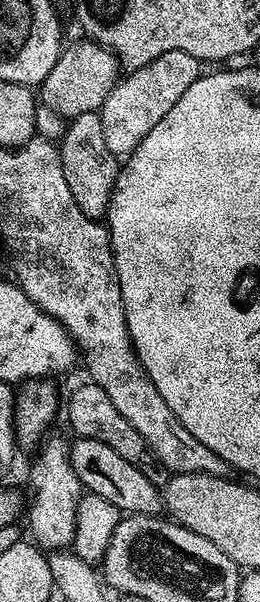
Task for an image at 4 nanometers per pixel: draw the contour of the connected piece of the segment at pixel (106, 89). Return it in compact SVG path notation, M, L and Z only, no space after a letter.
M80 38L73 48L65 47L61 51L58 62L54 62L54 70L50 70L38 86L38 100L43 107L45 104L50 111L58 112L63 118L99 112L121 76L122 69L115 52L94 40Z

